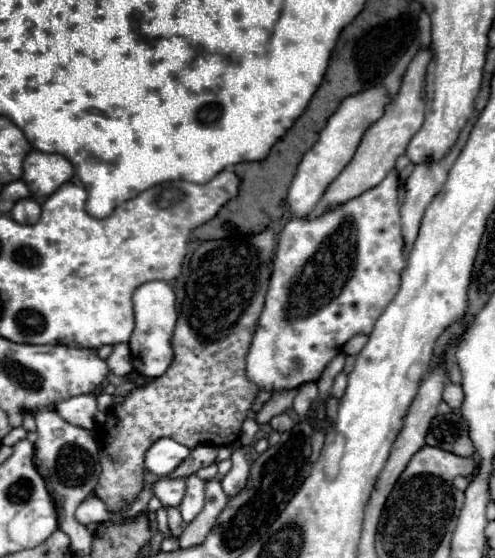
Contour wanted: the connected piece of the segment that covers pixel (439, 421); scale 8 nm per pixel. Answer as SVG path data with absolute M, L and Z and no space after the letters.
M451 412L447 416L435 416L431 422L431 428L425 438L427 446L441 448L445 452L457 454L457 456L473 456L473 442L469 438L467 422L459 412Z

